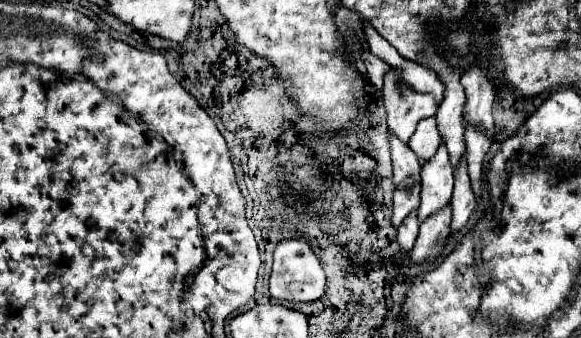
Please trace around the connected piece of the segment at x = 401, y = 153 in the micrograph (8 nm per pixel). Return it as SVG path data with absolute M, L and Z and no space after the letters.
M388 136L392 150L392 166L394 166L394 186L404 182L406 178L420 180L420 164L408 144L402 144L396 136Z

